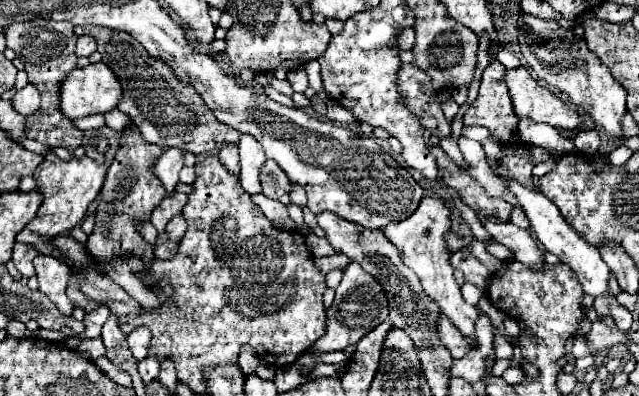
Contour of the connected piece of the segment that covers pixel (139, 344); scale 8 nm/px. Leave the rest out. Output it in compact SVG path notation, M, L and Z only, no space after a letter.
M136 329L136 331L130 333L130 337L126 339L126 341L128 341L128 349L130 349L130 353L132 353L132 357L134 357L136 361L146 359L150 339L152 339L150 329Z

